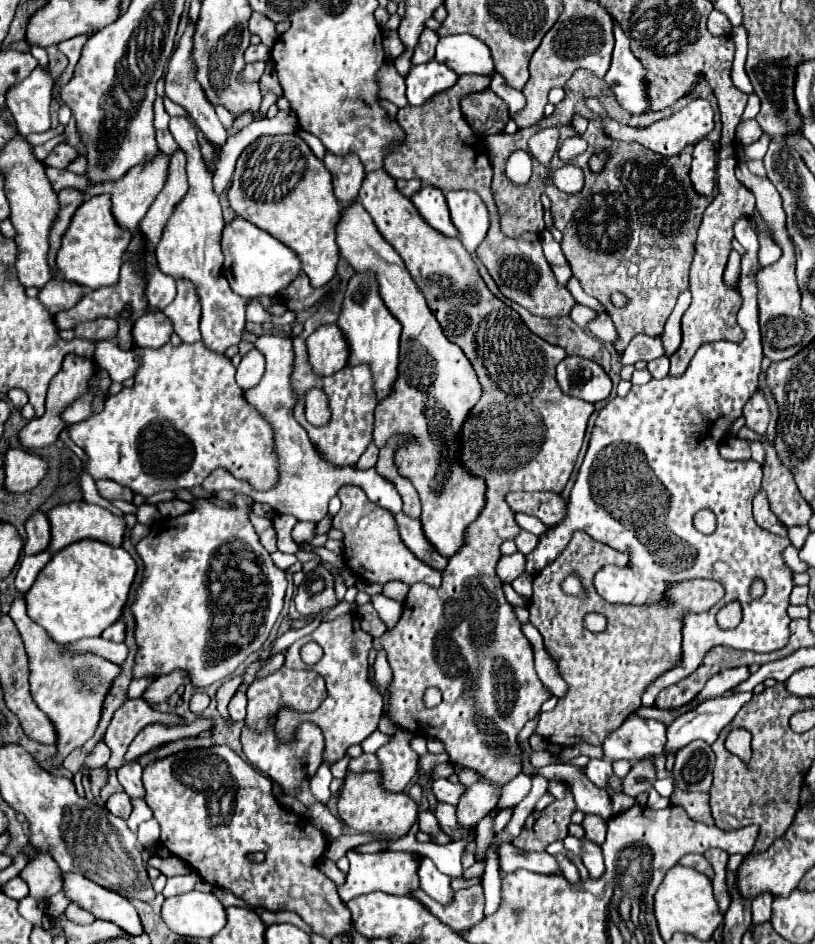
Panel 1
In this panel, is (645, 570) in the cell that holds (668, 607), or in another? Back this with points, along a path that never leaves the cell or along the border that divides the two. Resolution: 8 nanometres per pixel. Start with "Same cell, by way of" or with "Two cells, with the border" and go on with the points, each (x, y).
Two cells, with the border (635, 604), (652, 604), (652, 602), (661, 600), (666, 589), (676, 582), (696, 578), (716, 581)

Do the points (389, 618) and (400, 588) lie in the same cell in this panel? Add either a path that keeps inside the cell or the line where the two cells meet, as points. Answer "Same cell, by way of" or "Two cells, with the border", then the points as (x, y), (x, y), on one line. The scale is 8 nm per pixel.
Two cells, with the border (383, 592), (387, 597), (389, 597), (389, 599), (394, 599), (395, 601), (404, 604)

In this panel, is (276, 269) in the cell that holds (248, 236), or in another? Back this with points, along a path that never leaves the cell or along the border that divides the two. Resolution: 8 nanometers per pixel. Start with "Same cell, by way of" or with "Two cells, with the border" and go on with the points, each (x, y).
Same cell, by way of (256, 260)

